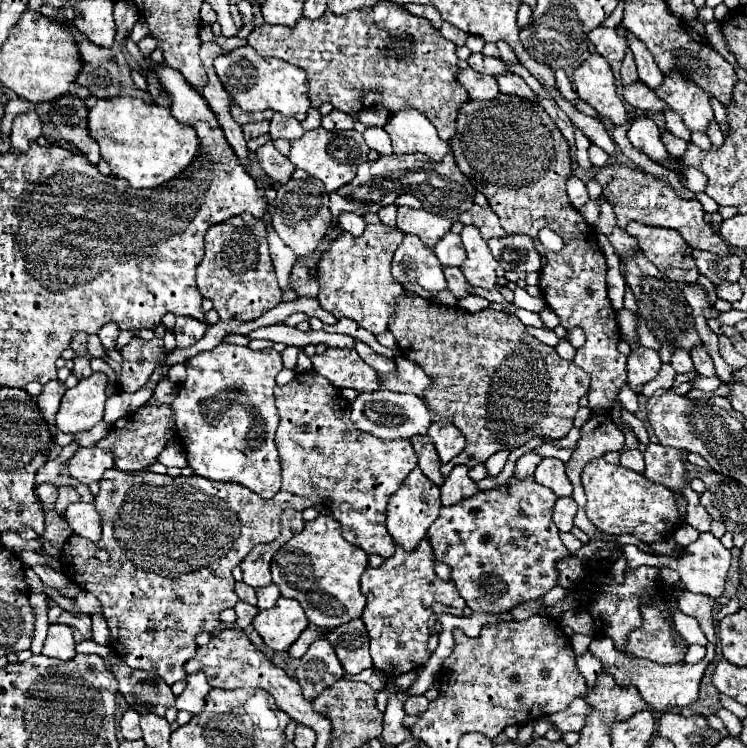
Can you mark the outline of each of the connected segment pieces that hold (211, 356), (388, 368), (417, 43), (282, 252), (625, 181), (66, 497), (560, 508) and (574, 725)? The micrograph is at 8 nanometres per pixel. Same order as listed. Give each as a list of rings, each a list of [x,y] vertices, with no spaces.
[[[223,342],[187,360],[187,380],[173,400],[175,434],[185,440],[187,464],[193,474],[239,482],[263,498],[273,498],[281,486],[281,466],[275,448],[279,416],[273,400],[275,376],[283,370],[281,354],[273,348],[251,350]]]
[[[357,342],[355,348],[357,348],[359,356],[361,356],[375,372],[379,372],[379,374],[395,372],[395,362],[393,362],[391,358],[385,358],[385,356],[381,356],[381,354],[373,352],[373,350],[371,350],[367,344],[363,344],[363,342]]]
[[[379,2],[371,8],[361,8],[343,16],[335,16],[333,12],[325,12],[319,20],[301,18],[295,30],[289,30],[285,26],[271,26],[263,24],[257,26],[247,42],[255,48],[259,56],[271,56],[285,60],[293,66],[299,66],[307,72],[309,82],[309,100],[313,108],[319,108],[323,102],[331,102],[337,110],[343,110],[347,114],[361,112],[363,108],[373,106],[385,106],[389,114],[395,114],[399,110],[419,110],[425,114],[433,126],[439,132],[439,138],[445,142],[453,140],[453,134],[457,132],[457,114],[463,102],[469,100],[467,90],[455,80],[455,74],[459,72],[457,66],[457,54],[455,44],[445,40],[441,30],[433,28],[433,24],[421,16],[415,16],[407,12],[399,4],[391,2]]]
[[[267,224],[267,240],[269,240],[269,250],[271,250],[271,258],[273,258],[273,266],[277,272],[277,280],[279,280],[279,288],[283,290],[283,300],[295,300],[295,292],[291,292],[289,286],[289,272],[297,260],[297,256],[283,244],[283,240],[279,238],[279,234],[275,232],[275,228],[271,224]]]
[[[621,164],[603,166],[595,174],[595,180],[603,188],[603,198],[613,206],[619,228],[625,228],[631,220],[651,224],[651,226],[675,228],[683,236],[683,240],[693,248],[709,250],[717,256],[727,256],[731,252],[729,246],[715,234],[711,224],[705,222],[705,218],[703,218],[705,212],[703,212],[699,200],[679,198],[675,194],[675,190],[671,186],[667,186],[663,180],[657,180],[655,176],[651,176],[647,172],[641,172],[641,170],[635,170],[629,166],[621,166]]]
[[[59,486],[59,498],[55,502],[55,510],[59,512],[59,516],[63,516],[65,508],[69,504],[73,504],[73,502],[79,502],[79,500],[81,498],[79,498],[79,494],[77,494],[75,488],[71,488],[71,486]]]
[[[557,498],[557,504],[553,508],[553,522],[561,532],[571,532],[573,518],[577,512],[577,504],[573,498]]]
[[[573,700],[567,710],[559,714],[551,714],[549,718],[559,732],[569,732],[569,730],[579,732],[589,714],[591,714],[591,706],[585,700]]]

